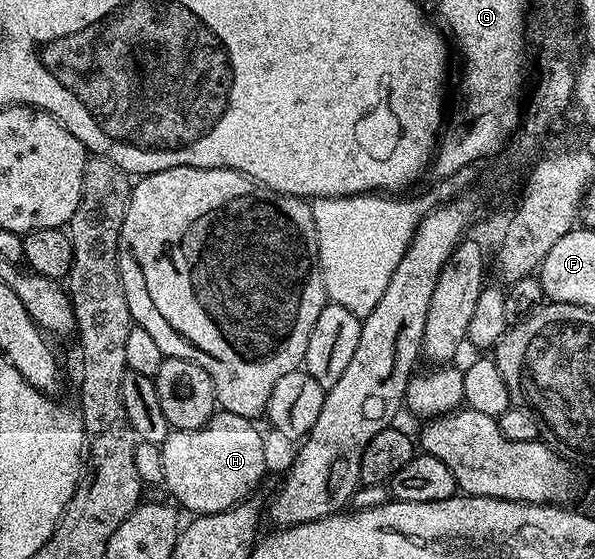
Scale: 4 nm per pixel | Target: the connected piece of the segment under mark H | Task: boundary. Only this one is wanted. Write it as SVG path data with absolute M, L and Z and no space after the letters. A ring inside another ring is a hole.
M220 409L201 428L172 430L161 444L161 465L165 467L162 485L167 486L168 492L172 494L170 497L184 511L192 510L190 513L195 516L225 512L238 502L248 501L254 495L251 493L262 480L263 469L267 466L267 450L263 447L263 438L255 426L258 425L252 419L233 416L228 410Z

